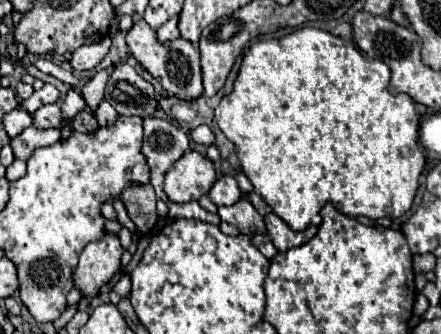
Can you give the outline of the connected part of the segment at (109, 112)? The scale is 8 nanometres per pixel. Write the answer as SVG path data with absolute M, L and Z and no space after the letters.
M103 101L99 105L99 109L95 111L95 117L99 121L99 127L105 127L105 125L113 125L113 121L117 121L119 115L117 115L117 111L107 101Z

